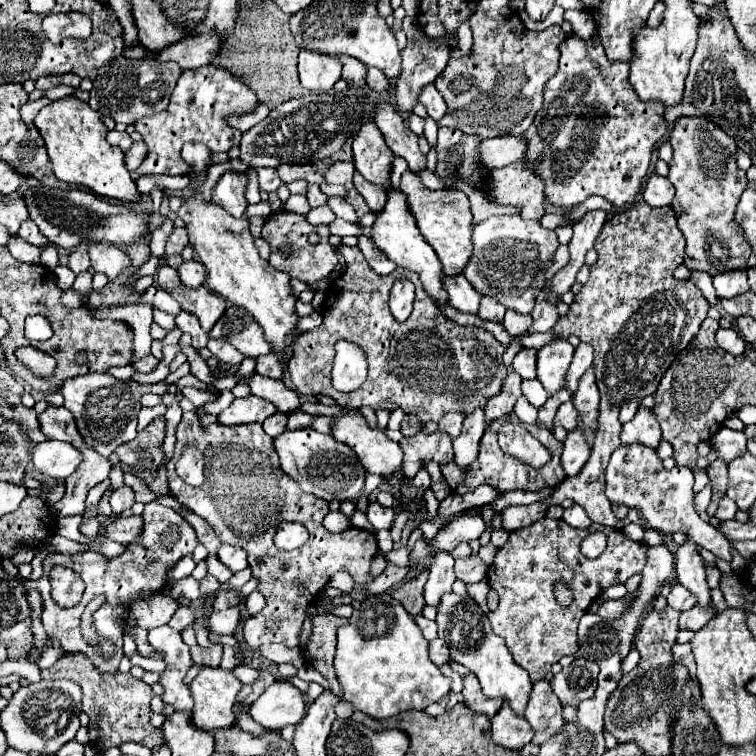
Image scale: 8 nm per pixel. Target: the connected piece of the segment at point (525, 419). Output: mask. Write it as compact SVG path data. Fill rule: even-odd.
M524 395L518 399L514 413L520 417L520 421L522 421L522 423L530 423L530 425L532 425L532 423L536 421L536 417L538 417L538 409L536 409L536 407L532 407Z

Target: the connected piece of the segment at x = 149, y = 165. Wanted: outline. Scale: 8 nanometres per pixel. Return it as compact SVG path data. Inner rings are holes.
M204 65L198 69L184 71L172 91L170 105L166 111L150 115L146 119L138 119L134 123L136 131L142 135L144 143L148 145L148 155L142 165L134 171L136 177L150 175L150 173L164 173L164 175L188 175L190 165L180 157L180 149L186 141L200 141L212 153L230 151L240 143L240 133L232 127L226 127L228 115L244 115L254 111L258 99L252 89L244 87L242 81L232 77L226 69Z

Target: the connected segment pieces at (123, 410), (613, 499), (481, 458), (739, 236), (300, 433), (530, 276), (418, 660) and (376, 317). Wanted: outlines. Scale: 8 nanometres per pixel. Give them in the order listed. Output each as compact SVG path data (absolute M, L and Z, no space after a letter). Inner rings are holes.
M94 373L94 375L78 375L68 379L62 385L64 407L76 415L76 425L80 435L84 437L86 445L98 451L104 457L110 457L118 445L136 437L136 415L142 409L140 397L150 391L164 391L162 383L156 385L140 385L134 381L120 381L108 373Z
M632 443L632 445L620 445L612 453L608 469L606 469L604 493L610 499L610 503L620 503L620 505L638 509L652 529L664 535L682 531L690 535L700 547L712 551L718 559L724 559L730 563L732 553L730 553L730 545L726 537L712 525L704 523L694 511L692 483L694 483L694 475L690 469L674 467L666 471L656 451L650 451L650 447L642 447L642 443Z
M494 421L490 427L486 427L482 439L480 439L480 453L478 453L478 459L474 459L474 463L470 463L470 467L466 467L466 471L458 469L454 461L450 463L442 463L440 465L440 471L448 483L450 489L454 489L456 495L464 495L464 493L470 493L474 491L478 485L482 483L488 483L492 485L494 489L498 489L500 493L506 493L506 491L538 491L542 487L554 487L556 483L562 483L566 479L562 467L560 467L560 453L562 453L562 443L554 439L552 431L546 431L546 429L540 429L540 443L546 445L548 451L552 451L552 459L550 461L558 461L558 473L556 471L546 471L546 469L532 469L528 467L526 463L522 463L520 459L514 459L512 455L506 455L502 453L502 449L498 447L498 441L496 441L496 433L498 433L498 421Z
M678 117L670 131L670 145L674 157L668 163L668 179L676 189L670 209L676 213L678 227L686 237L684 265L690 271L706 271L710 275L744 269L752 251L746 243L746 233L734 221L734 211L748 179L746 171L736 165L734 139L706 119Z
M310 427L286 431L274 439L274 447L280 457L282 471L292 477L306 493L312 493L326 501L344 501L354 499L364 487L366 469L362 467L354 451L350 451L350 447L346 447L344 443L338 443L332 435L318 433Z
M520 215L490 217L474 227L472 243L474 253L464 269L464 275L474 289L482 295L496 297L508 309L530 313L534 309L536 295L546 285L546 269L560 245L556 233L544 229L540 221L528 221Z
M390 593L370 595L362 601L362 607L352 613L350 623L338 629L338 649L334 657L336 677L344 689L344 699L354 705L354 709L374 717L374 719L388 719L402 711L410 709L426 709L430 703L436 703L446 693L450 693L450 679L444 677L430 661L428 655L428 641L422 637L422 631L408 615L408 611L390 597Z
M338 245L338 251L344 257L344 271L328 283L326 301L322 307L322 317L324 317L322 325L312 331L302 333L296 339L294 355L288 363L288 371L290 371L290 377L292 377L298 393L308 395L308 397L314 393L322 393L322 395L332 397L338 405L352 407L352 409L370 405L372 409L390 409L392 411L392 409L400 407L406 413L418 415L420 421L426 423L426 421L440 421L442 415L448 411L472 413L474 409L484 407L486 401L500 391L504 377L506 377L506 367L502 363L504 345L498 343L492 333L488 333L486 329L480 329L480 327L464 327L464 325L458 325L458 323L446 319L446 315L438 307L434 307L434 301L430 299L430 295L426 295L426 291L422 291L422 283L420 283L418 275L414 275L402 267L396 267L390 275L382 277L370 269L370 265L366 263L366 259L358 247ZM396 279L410 279L416 285L414 311L412 311L410 319L406 319L404 323L396 321L388 307L388 291ZM340 339L360 345L364 349L366 361L368 361L368 379L362 383L362 387L358 387L356 391L350 391L350 393L336 391L332 387L332 379L330 379L332 361L336 355L334 345Z

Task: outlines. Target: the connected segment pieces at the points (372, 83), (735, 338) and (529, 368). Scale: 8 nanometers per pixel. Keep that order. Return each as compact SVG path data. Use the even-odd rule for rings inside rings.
M368 67L368 77L366 77L366 87L370 87L376 93L384 93L390 89L390 79L386 79L386 75L382 75L382 71Z
M720 329L716 333L716 341L722 349L726 349L728 353L734 353L734 355L742 355L746 351L746 341L734 329Z
M524 349L514 357L514 371L522 379L536 379L536 351L538 349Z

